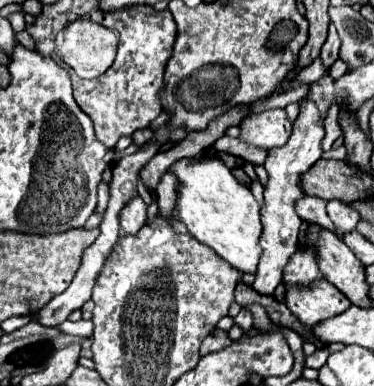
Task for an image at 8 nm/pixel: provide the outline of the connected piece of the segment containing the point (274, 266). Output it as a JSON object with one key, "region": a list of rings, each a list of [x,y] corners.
{"region":[[[304,103],[304,107],[300,107],[298,119],[294,121],[294,131],[292,131],[288,143],[284,147],[278,147],[276,151],[268,151],[268,157],[264,161],[264,167],[268,171],[268,183],[264,189],[264,205],[260,209],[260,217],[262,217],[262,225],[264,225],[260,245],[262,245],[264,253],[260,257],[256,279],[252,283],[252,289],[258,291],[260,295],[274,293],[274,289],[282,281],[284,265],[288,263],[290,255],[298,247],[298,233],[300,233],[302,219],[298,217],[294,203],[304,195],[302,173],[306,173],[322,155],[320,143],[322,143],[324,135],[326,135],[326,131],[324,131],[324,125],[320,123],[320,111],[316,111],[314,103]]]}

